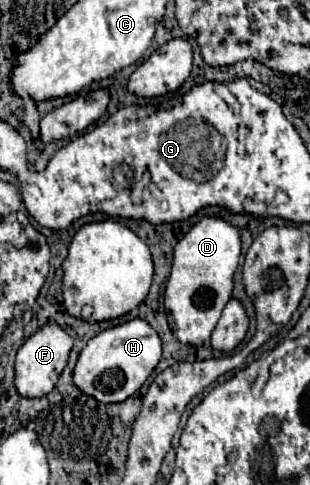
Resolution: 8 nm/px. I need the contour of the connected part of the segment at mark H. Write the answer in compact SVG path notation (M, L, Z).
M132 319L92 337L80 351L72 371L74 385L100 403L120 403L132 397L162 357L162 341L146 321Z

